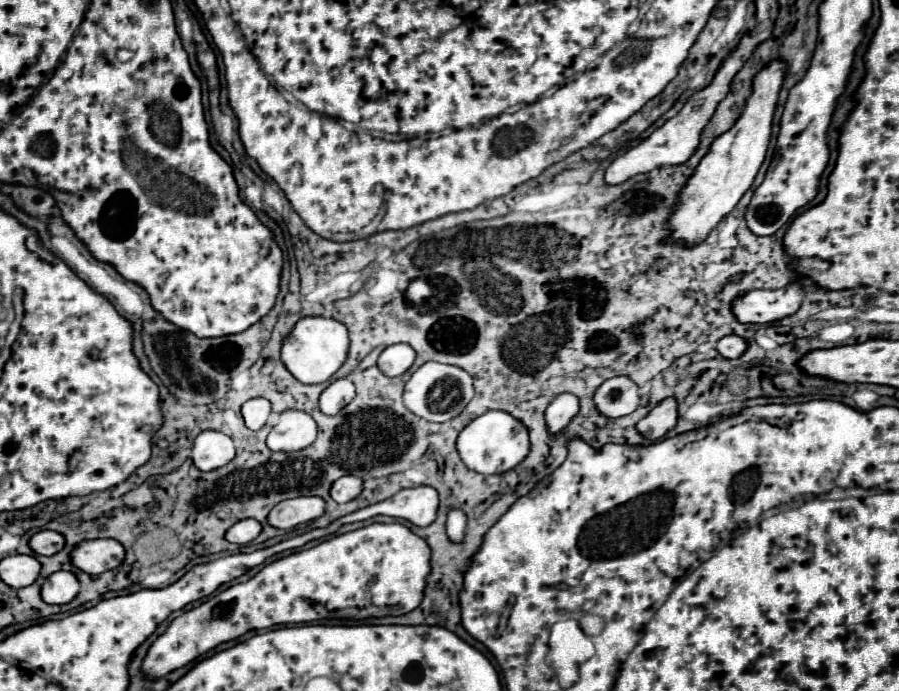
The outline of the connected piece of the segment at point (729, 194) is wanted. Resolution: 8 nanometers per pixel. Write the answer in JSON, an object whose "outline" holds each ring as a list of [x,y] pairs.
{"outline":[[[773,61],[767,67],[763,67],[757,73],[757,79],[753,81],[753,93],[747,99],[743,115],[737,119],[733,129],[719,135],[709,153],[701,159],[699,167],[695,169],[693,177],[687,181],[687,185],[681,191],[681,201],[673,209],[673,215],[669,217],[669,223],[673,227],[673,239],[685,241],[685,245],[697,245],[701,243],[711,229],[729,213],[735,209],[743,193],[751,187],[763,159],[769,147],[771,139],[771,127],[773,127],[773,113],[777,105],[777,95],[783,83],[783,75],[787,71],[787,65],[781,61]]]}

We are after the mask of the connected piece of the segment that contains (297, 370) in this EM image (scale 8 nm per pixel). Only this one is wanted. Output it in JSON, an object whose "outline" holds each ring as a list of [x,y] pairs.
{"outline":[[[305,317],[291,331],[289,339],[285,339],[281,349],[281,359],[291,375],[301,383],[325,383],[329,381],[339,367],[345,363],[349,353],[349,333],[347,327],[335,319],[325,317]]]}

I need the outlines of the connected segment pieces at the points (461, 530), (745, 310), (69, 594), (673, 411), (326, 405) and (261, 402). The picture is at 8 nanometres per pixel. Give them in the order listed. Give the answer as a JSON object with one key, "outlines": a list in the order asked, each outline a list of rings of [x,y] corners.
{"outlines":[[[[461,509],[449,511],[446,521],[446,533],[453,543],[461,543],[465,537],[465,513]]],[[[797,285],[783,289],[749,289],[731,303],[731,311],[739,323],[767,325],[793,315],[801,307],[803,293]]],[[[57,571],[49,579],[45,579],[41,597],[45,599],[45,603],[53,603],[53,605],[69,603],[69,601],[73,601],[77,597],[79,587],[81,585],[79,585],[79,579],[75,577],[75,573]]],[[[669,397],[669,399],[663,399],[657,407],[653,407],[649,411],[647,417],[643,417],[639,423],[637,423],[637,431],[641,431],[641,435],[645,435],[647,439],[651,441],[657,441],[661,439],[669,429],[675,427],[677,423],[677,399],[675,397]]],[[[349,379],[333,381],[319,397],[319,407],[325,415],[337,415],[355,397],[355,387]]],[[[249,399],[247,403],[243,403],[241,413],[243,413],[245,425],[257,431],[267,423],[267,417],[271,413],[271,403],[267,399]]]]}

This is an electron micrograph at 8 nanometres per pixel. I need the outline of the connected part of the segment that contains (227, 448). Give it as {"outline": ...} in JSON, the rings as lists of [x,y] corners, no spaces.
{"outline":[[[203,431],[195,437],[191,459],[197,469],[213,471],[227,465],[235,457],[233,439],[219,431]]]}

